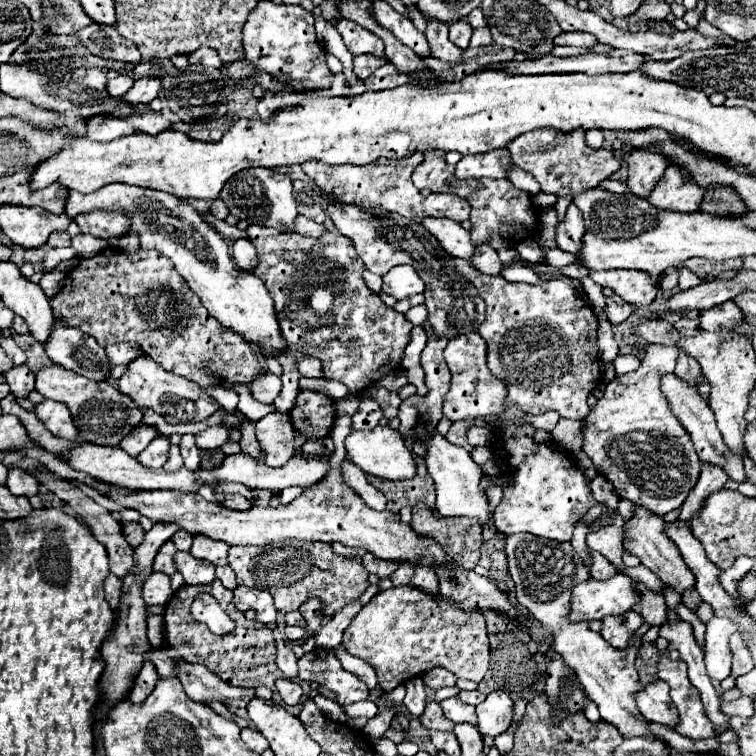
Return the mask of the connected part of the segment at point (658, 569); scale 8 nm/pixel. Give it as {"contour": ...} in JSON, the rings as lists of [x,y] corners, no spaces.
{"contour":[[[638,507],[634,519],[626,525],[624,547],[632,555],[636,555],[642,561],[642,565],[646,565],[652,573],[656,573],[664,585],[676,589],[676,593],[684,595],[686,591],[694,589],[696,577],[694,577],[692,569],[688,569],[688,565],[684,565],[684,559],[680,557],[680,551],[676,549],[676,543],[672,543],[672,539],[664,533],[664,521],[662,521],[662,517],[650,513],[644,507]]]}

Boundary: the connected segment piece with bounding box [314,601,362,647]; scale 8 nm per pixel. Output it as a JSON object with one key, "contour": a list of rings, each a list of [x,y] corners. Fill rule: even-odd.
{"contour":[[[358,601],[356,603],[350,603],[342,611],[338,611],[330,621],[326,621],[322,625],[320,633],[316,633],[316,637],[314,637],[316,647],[336,647],[342,641],[342,633],[346,629],[346,625],[352,621],[352,617],[360,609],[362,609],[362,605]]]}

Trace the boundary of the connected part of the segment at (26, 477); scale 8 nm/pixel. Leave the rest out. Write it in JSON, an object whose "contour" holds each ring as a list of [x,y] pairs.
{"contour":[[[10,469],[8,471],[6,487],[10,489],[10,493],[24,495],[24,497],[32,497],[32,495],[38,493],[38,481],[36,481],[36,477],[32,477],[24,469]]]}

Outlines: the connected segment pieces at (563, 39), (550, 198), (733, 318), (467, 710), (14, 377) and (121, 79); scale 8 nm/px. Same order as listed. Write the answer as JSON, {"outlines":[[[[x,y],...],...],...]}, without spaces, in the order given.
{"outlines":[[[[560,33],[560,37],[556,37],[558,45],[576,45],[576,47],[592,47],[596,41],[596,37],[588,35],[588,33]]],[[[540,191],[540,193],[532,195],[532,203],[538,205],[540,209],[552,207],[552,205],[556,205],[556,201],[558,201],[558,195],[552,195],[552,193],[544,193],[544,191]]],[[[734,301],[716,305],[716,309],[702,311],[700,329],[704,331],[736,331],[744,323],[744,315]]],[[[458,697],[444,699],[440,703],[440,707],[444,709],[444,715],[450,721],[454,721],[454,723],[470,723],[470,725],[476,725],[476,711],[474,711],[474,707],[462,703]]],[[[14,365],[8,369],[8,373],[4,373],[4,377],[16,397],[26,397],[28,391],[34,389],[34,373],[28,369],[28,365]]],[[[118,75],[116,79],[110,79],[106,89],[112,97],[122,97],[124,93],[128,93],[128,89],[134,85],[134,79],[128,75]]]]}

